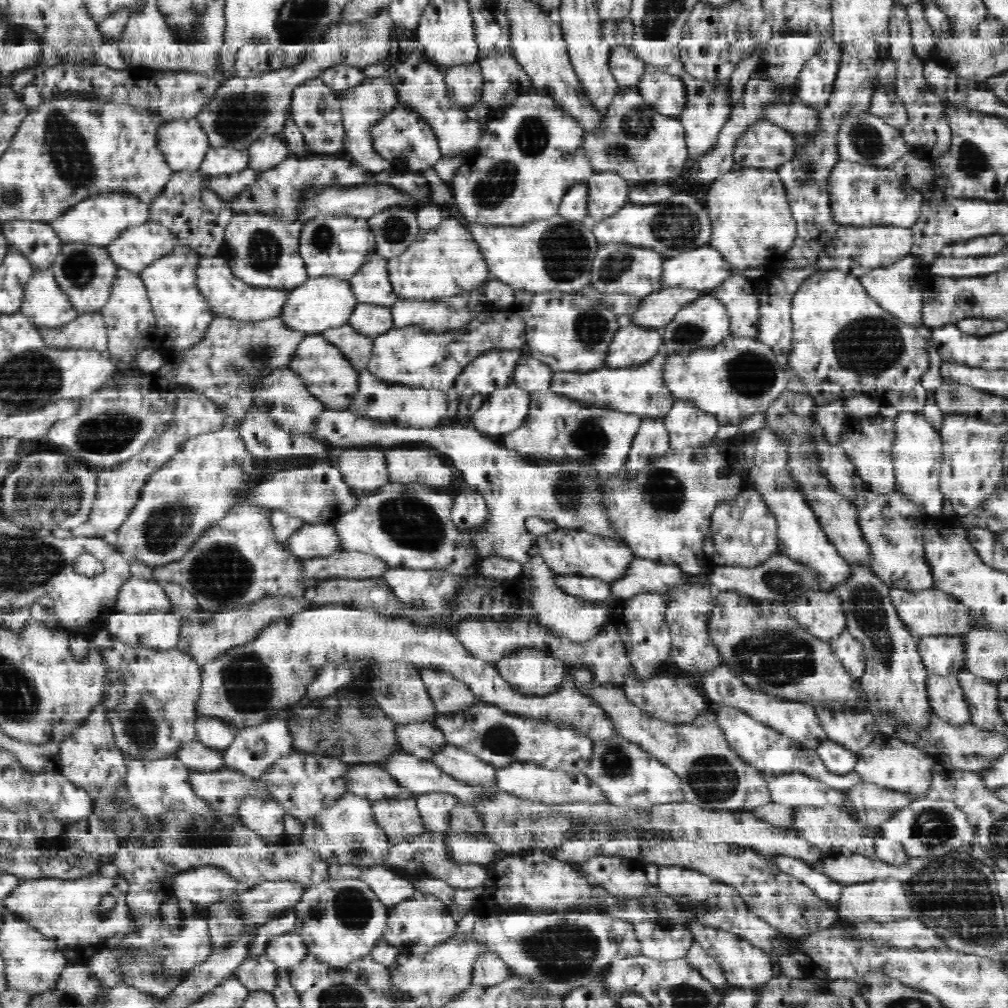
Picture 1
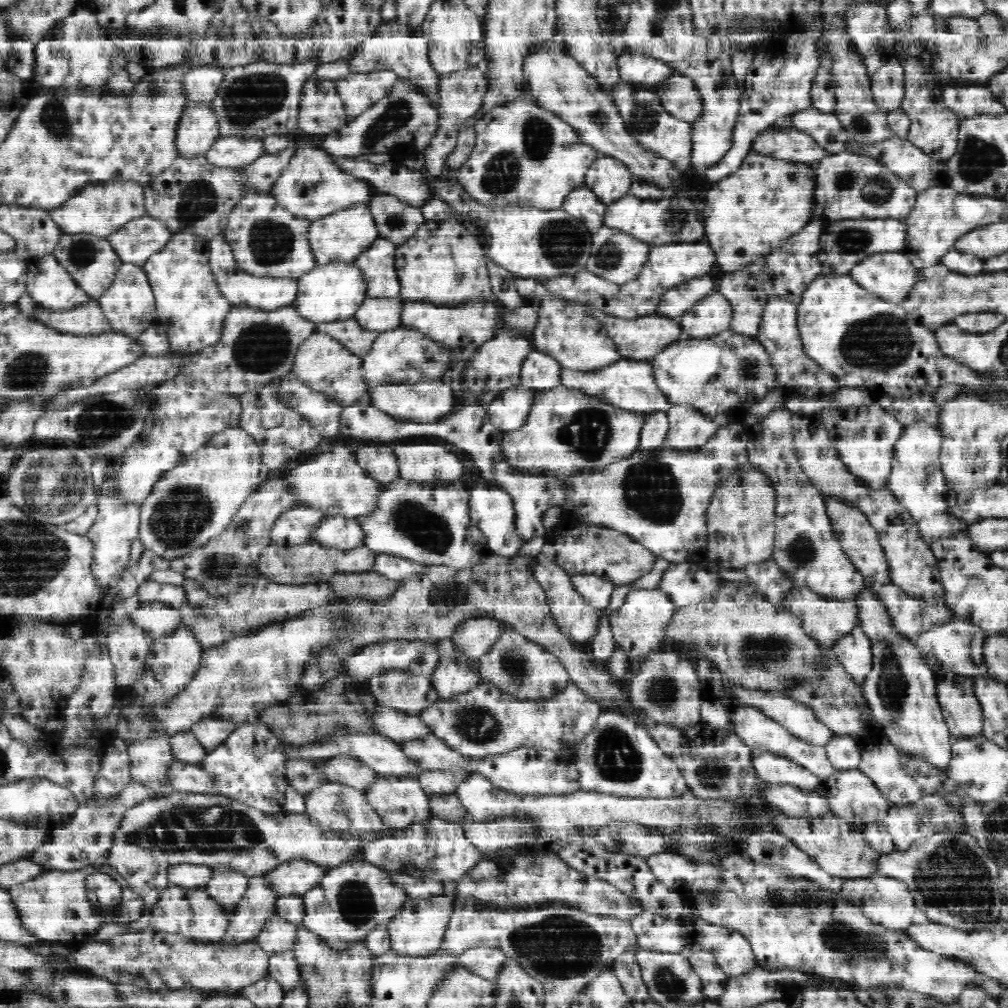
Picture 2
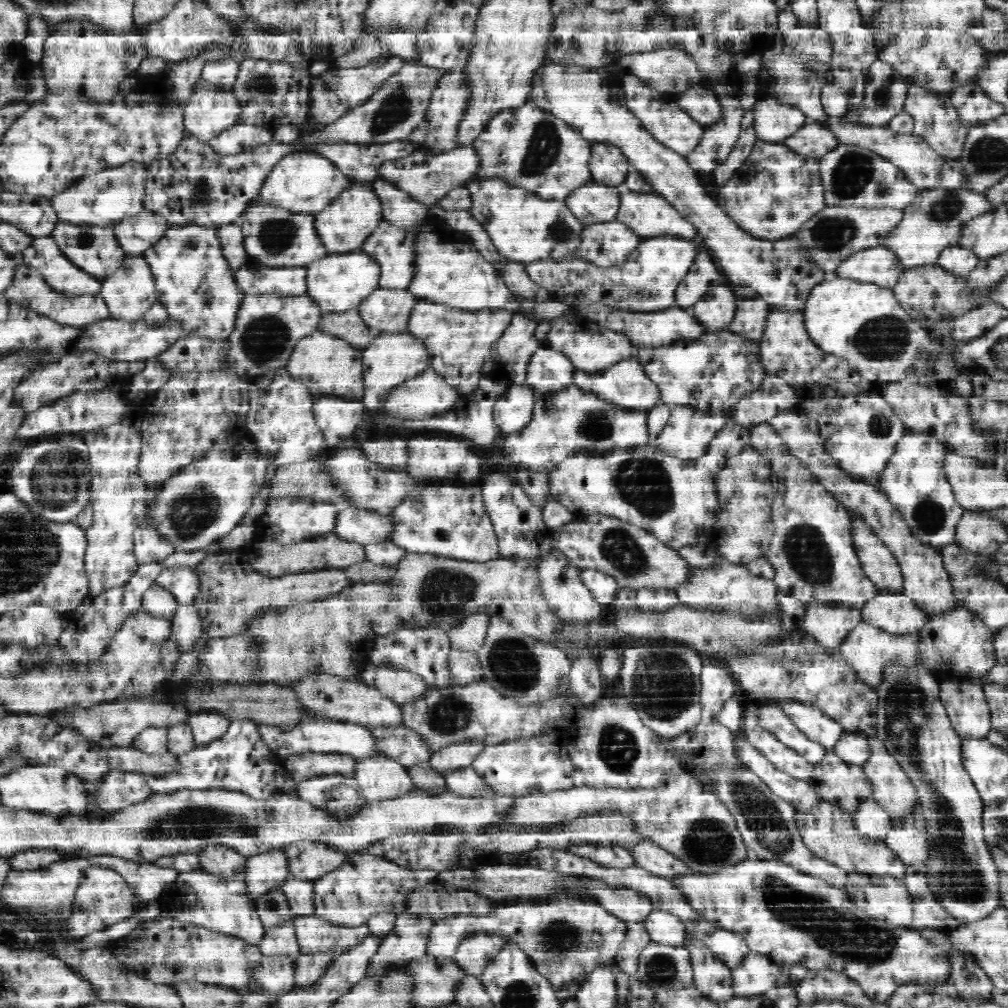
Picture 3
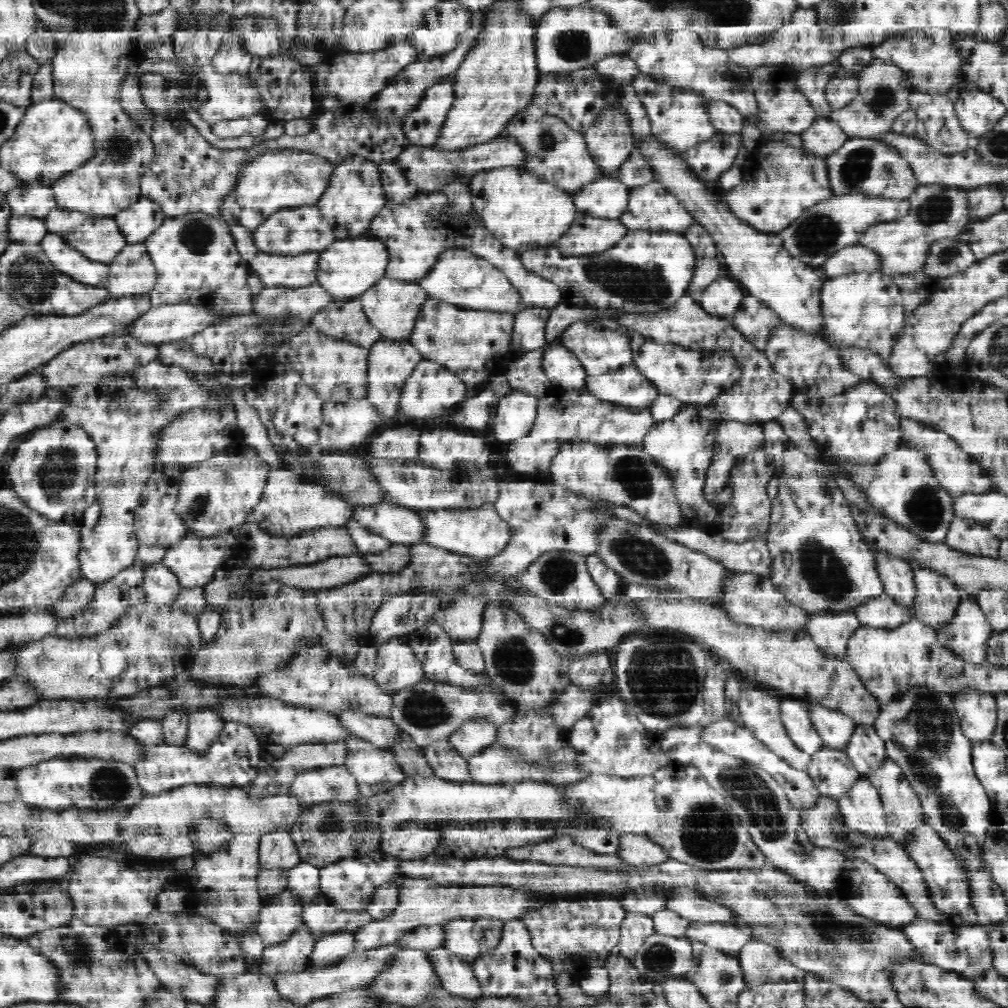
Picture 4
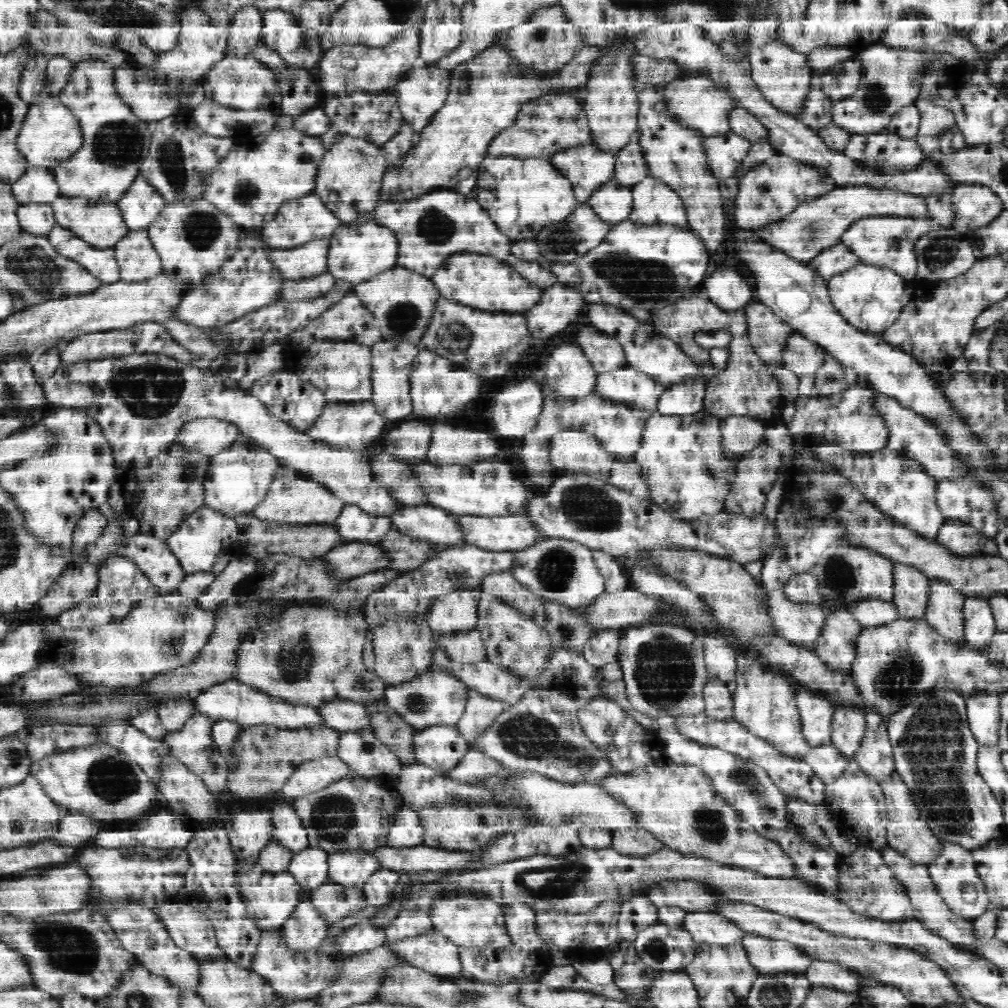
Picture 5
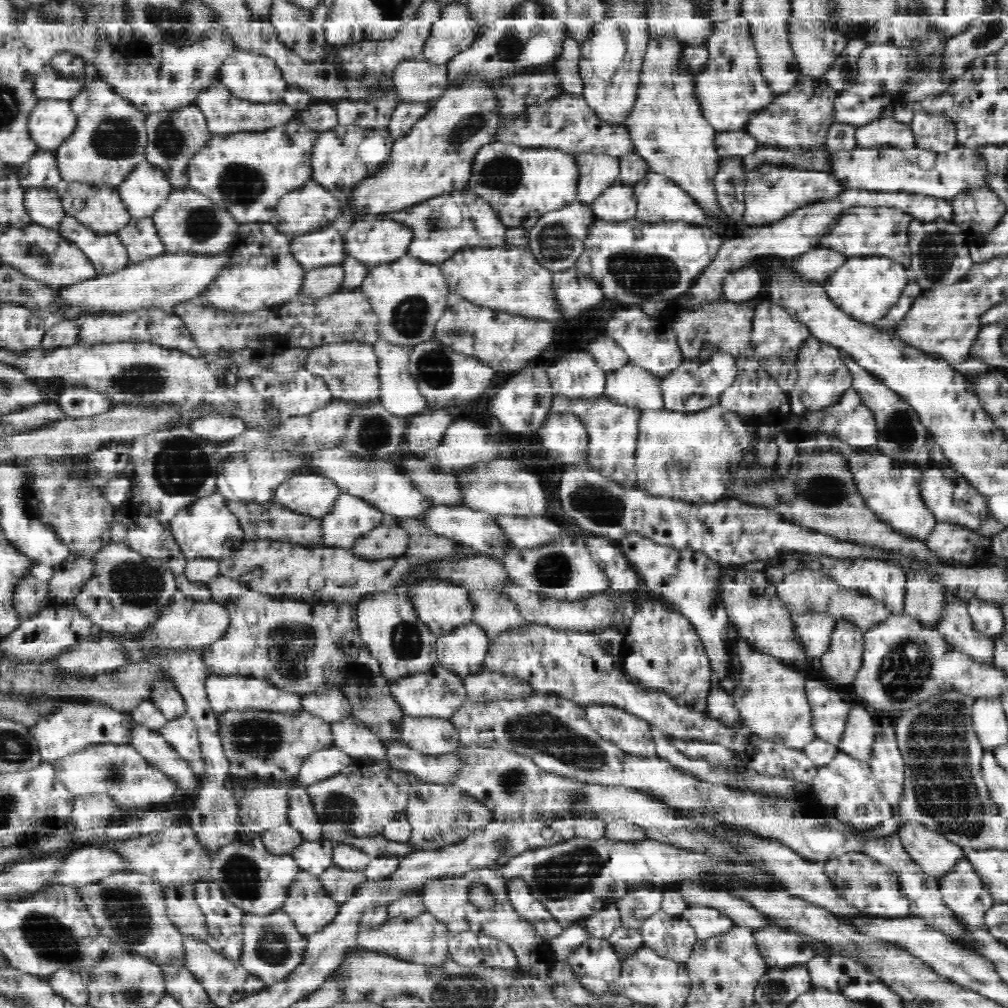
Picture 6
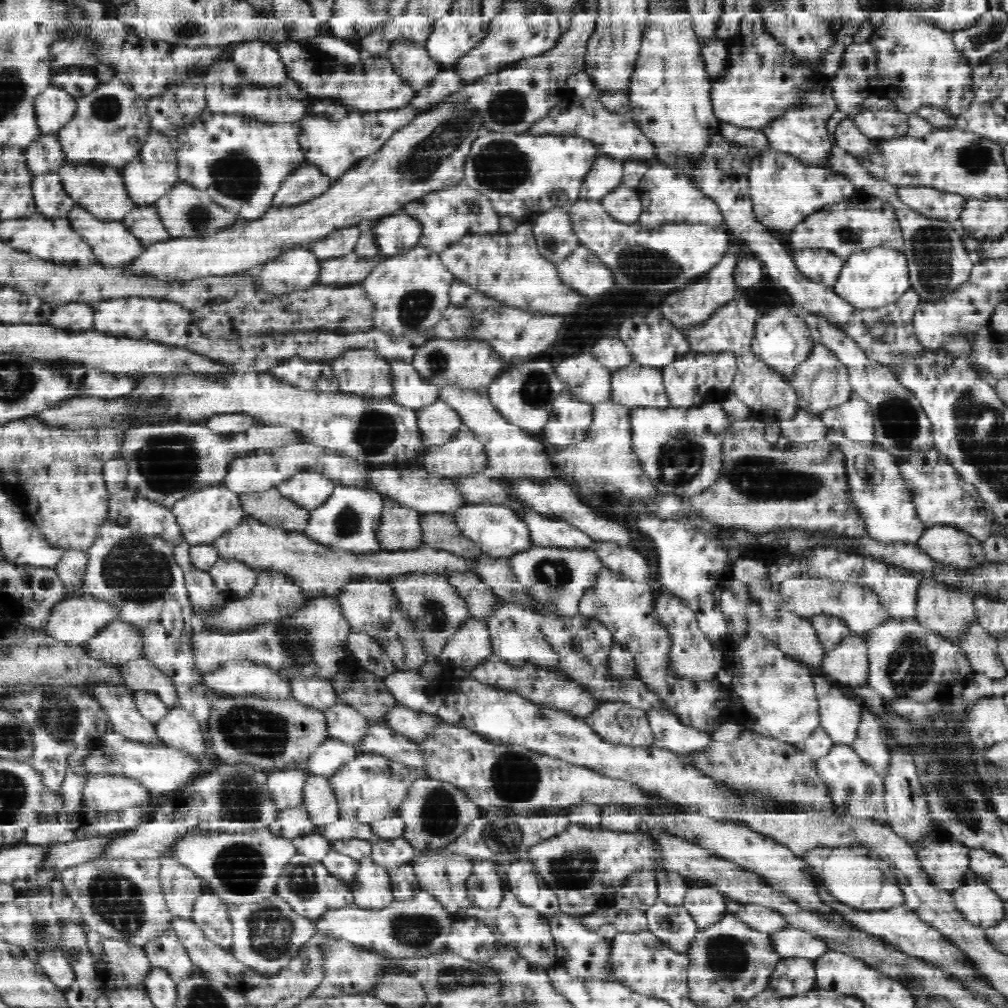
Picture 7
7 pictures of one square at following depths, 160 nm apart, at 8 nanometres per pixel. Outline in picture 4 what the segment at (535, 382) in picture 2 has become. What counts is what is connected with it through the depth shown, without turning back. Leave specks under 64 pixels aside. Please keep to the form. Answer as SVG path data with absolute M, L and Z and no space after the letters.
M552 344L542 356L545 375L562 391L585 390L587 371L576 355L560 344Z

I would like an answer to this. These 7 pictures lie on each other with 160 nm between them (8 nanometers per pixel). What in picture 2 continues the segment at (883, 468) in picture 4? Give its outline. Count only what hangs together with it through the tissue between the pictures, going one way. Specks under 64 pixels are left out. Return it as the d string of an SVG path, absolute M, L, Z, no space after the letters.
M920 422L905 425L903 428L904 434L900 436L894 448L894 460L891 464L887 486L913 519L921 538L930 544L947 541L960 530L965 530L968 524L964 523L964 520L956 519L951 511L955 506L957 494L953 488L950 490L946 488L947 477L940 466L941 429L922 426L922 424L918 426L918 424Z

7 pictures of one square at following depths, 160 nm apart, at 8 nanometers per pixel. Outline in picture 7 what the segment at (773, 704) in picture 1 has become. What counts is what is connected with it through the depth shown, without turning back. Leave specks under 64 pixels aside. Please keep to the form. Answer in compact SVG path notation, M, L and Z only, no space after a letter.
M866 710L864 718L859 722L858 736L851 742L856 754L864 759L874 771L884 778L890 768L892 751L886 743L886 732L882 732L883 726L876 721L876 717L870 716Z

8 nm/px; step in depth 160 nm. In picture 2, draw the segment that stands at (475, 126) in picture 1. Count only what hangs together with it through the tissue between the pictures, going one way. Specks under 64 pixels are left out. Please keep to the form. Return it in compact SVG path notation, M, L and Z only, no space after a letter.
M383 21L373 33L373 36L364 40L347 61L353 73L368 73L380 70L396 72L399 80L409 80L421 92L424 92L426 97L430 97L432 107L437 109L437 83L440 75L433 70L432 64L429 62L428 52L429 41L426 40L419 29L405 29L398 23Z

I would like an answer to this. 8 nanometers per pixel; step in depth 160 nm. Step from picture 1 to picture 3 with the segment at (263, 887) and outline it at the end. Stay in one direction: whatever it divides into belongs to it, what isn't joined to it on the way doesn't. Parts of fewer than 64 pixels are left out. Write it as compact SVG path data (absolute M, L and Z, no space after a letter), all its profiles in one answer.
M298 840L288 844L284 850L290 865L289 877L300 880L315 881L321 875L336 870L348 858L345 852L313 840Z

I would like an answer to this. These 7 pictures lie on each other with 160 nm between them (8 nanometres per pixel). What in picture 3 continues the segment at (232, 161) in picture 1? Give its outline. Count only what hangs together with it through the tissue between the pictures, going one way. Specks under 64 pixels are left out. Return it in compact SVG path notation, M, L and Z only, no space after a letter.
M240 123L229 126L210 140L209 145L222 154L240 154L262 144L271 142L272 131L254 123Z

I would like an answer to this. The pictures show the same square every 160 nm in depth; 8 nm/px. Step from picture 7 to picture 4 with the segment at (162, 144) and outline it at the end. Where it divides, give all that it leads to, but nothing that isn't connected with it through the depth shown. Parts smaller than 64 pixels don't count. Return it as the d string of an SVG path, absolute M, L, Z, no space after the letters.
M141 195L134 203L116 214L115 221L127 243L143 242L162 222L165 214L155 199Z

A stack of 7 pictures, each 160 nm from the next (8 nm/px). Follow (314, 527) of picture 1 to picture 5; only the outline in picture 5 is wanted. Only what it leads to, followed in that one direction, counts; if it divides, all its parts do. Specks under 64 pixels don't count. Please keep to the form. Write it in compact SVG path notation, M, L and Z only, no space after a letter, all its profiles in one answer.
M428 505L402 506L398 513L388 517L392 521L392 529L397 528L402 534L412 536L412 539L436 544L436 546L456 546L465 541L465 530L461 526L461 518L448 514L443 507Z

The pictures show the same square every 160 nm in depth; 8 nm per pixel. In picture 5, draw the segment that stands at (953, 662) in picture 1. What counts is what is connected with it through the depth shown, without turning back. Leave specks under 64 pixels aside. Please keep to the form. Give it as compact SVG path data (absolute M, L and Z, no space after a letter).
M967 597L963 613L966 642L962 645L982 652L997 631L989 601L981 597Z

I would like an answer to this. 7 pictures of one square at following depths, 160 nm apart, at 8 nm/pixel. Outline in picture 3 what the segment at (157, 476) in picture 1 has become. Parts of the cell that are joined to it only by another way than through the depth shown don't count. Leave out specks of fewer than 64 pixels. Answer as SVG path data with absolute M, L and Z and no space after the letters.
M212 449L164 482L164 502L154 502L150 516L159 524L159 532L171 540L175 552L206 549L245 517L266 482L266 468L268 460L258 452L234 454Z

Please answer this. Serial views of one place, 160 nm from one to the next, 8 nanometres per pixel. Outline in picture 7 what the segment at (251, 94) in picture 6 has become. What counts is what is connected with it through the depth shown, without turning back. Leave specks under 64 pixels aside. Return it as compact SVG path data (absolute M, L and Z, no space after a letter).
M264 40L244 41L232 50L232 59L241 72L254 83L278 87L287 79L287 67L280 59L279 50L272 42Z

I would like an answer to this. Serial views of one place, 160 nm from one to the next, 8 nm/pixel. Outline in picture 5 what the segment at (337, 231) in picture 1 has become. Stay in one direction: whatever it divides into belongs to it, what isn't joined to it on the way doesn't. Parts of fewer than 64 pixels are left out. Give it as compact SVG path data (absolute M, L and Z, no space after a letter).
M342 135L326 147L321 156L314 193L319 195L328 210L338 215L342 225L368 222L380 201L379 187L388 166L384 149L378 143L358 135Z

